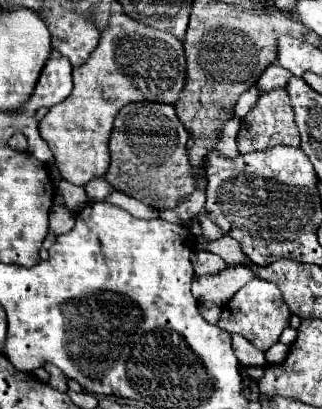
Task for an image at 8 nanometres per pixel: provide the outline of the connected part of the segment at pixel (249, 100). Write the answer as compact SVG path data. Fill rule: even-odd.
M255 86L251 90L247 90L243 96L239 96L239 100L235 104L235 116L243 118L251 110L251 104L255 104L257 96L259 96L259 90L255 90Z

